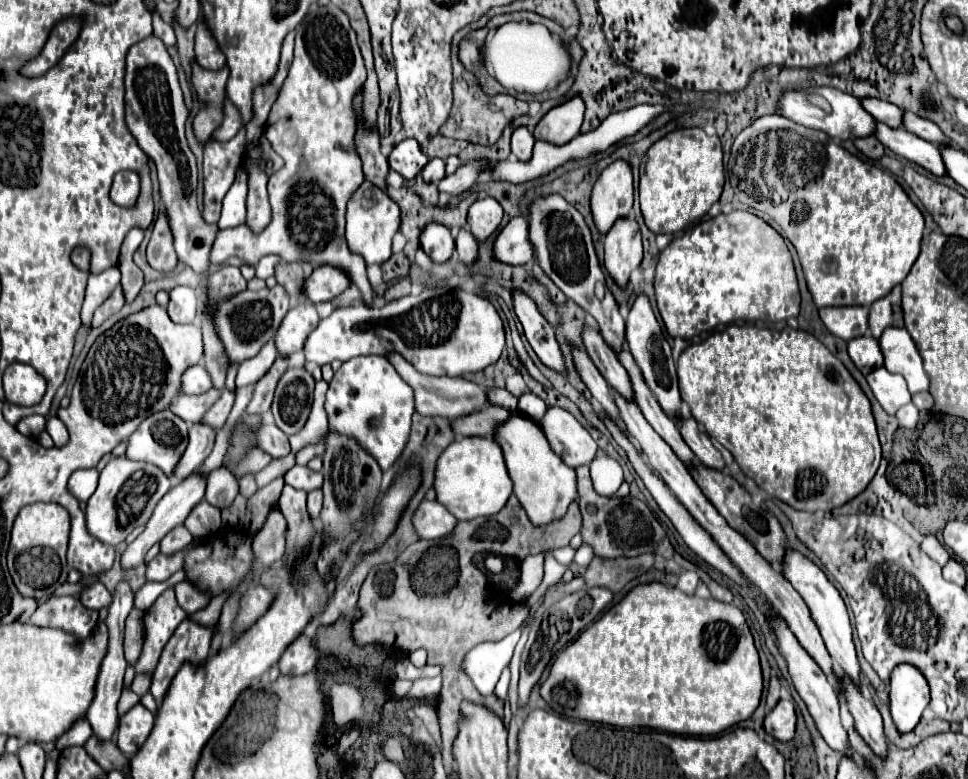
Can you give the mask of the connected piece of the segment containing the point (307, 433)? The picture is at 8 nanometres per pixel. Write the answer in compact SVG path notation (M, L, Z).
M321 380L315 386L315 400L313 400L313 408L309 414L309 420L303 428L303 434L295 434L291 436L291 444L293 444L293 452L299 452L303 446L317 442L325 432L327 432L327 414L323 410L323 402L325 402L325 392L327 392L327 382Z

